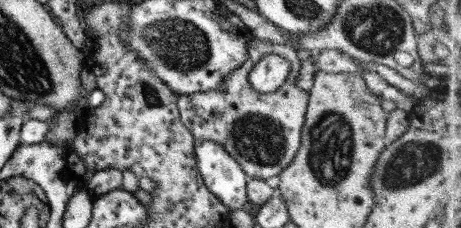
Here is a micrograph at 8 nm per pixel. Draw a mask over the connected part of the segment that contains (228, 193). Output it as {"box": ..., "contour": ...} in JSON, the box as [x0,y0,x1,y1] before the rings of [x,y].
{"box":[194,141,248,211],"contour":[[[202,141],[194,147],[195,164],[206,189],[231,211],[248,203],[248,177],[238,163],[214,141]]]}

